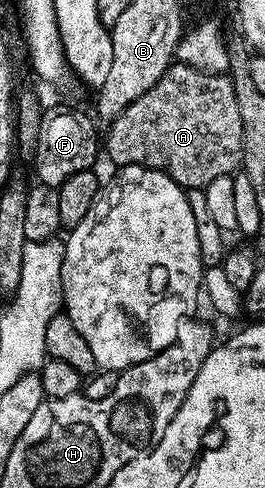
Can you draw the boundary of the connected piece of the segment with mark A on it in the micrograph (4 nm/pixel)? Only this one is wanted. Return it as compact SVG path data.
M174 61L152 88L127 104L127 108L123 108L108 126L105 138L103 134L103 150L109 153L114 167L145 166L149 170L161 170L189 190L200 190L211 184L211 180L219 180L219 176L232 175L243 162L245 137L239 102L235 100L232 77L221 72L198 70L196 66Z

